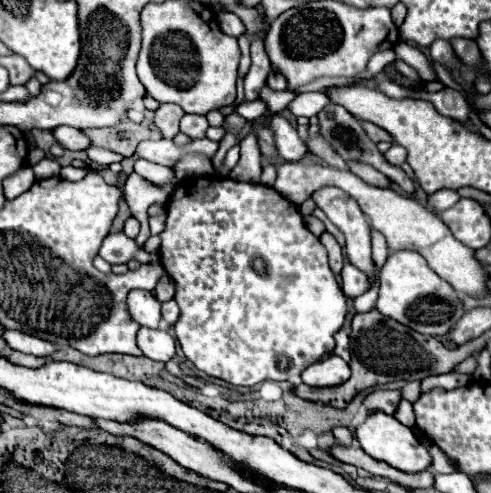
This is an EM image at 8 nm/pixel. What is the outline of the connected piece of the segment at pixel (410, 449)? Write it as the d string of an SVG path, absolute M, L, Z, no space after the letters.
M372 412L358 428L356 428L356 438L360 442L360 446L364 448L366 454L370 454L374 460L386 462L388 466L400 470L400 472L408 472L408 474L416 474L416 472L424 472L430 468L432 464L432 456L428 454L428 450L418 442L418 438L414 436L414 432L400 424L394 416L388 416L384 412Z

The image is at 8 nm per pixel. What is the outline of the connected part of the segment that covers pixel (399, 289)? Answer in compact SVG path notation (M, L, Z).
M400 250L392 252L386 260L386 264L380 270L380 288L378 288L378 300L376 310L380 310L384 316L398 320L400 324L428 336L440 336L448 334L448 330L462 318L464 308L450 284L436 276L426 264L426 260L412 250Z

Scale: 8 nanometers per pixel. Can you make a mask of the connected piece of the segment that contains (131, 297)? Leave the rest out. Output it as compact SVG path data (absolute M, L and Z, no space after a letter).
M132 290L128 294L128 312L130 316L146 328L160 328L160 302L152 292L146 290Z

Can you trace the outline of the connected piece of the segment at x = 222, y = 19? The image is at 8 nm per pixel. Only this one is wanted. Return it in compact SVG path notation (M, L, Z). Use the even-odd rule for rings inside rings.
M220 12L218 14L218 24L220 24L220 30L228 36L234 36L234 38L240 38L246 28L242 24L242 20L236 16L236 14L228 14L228 12Z

